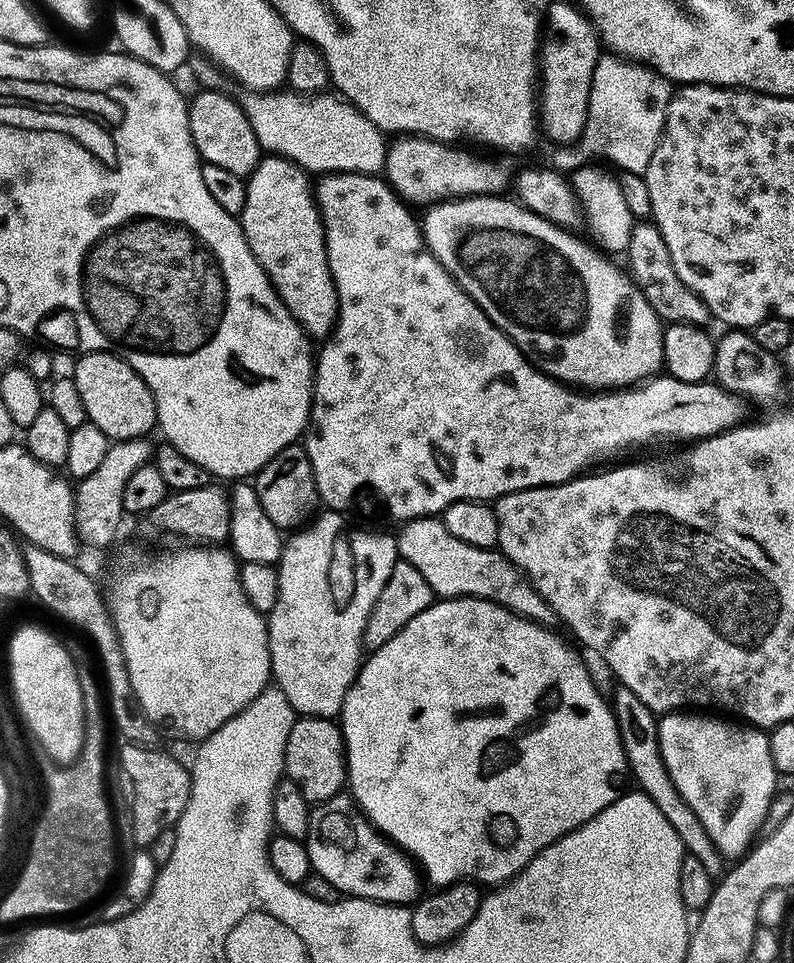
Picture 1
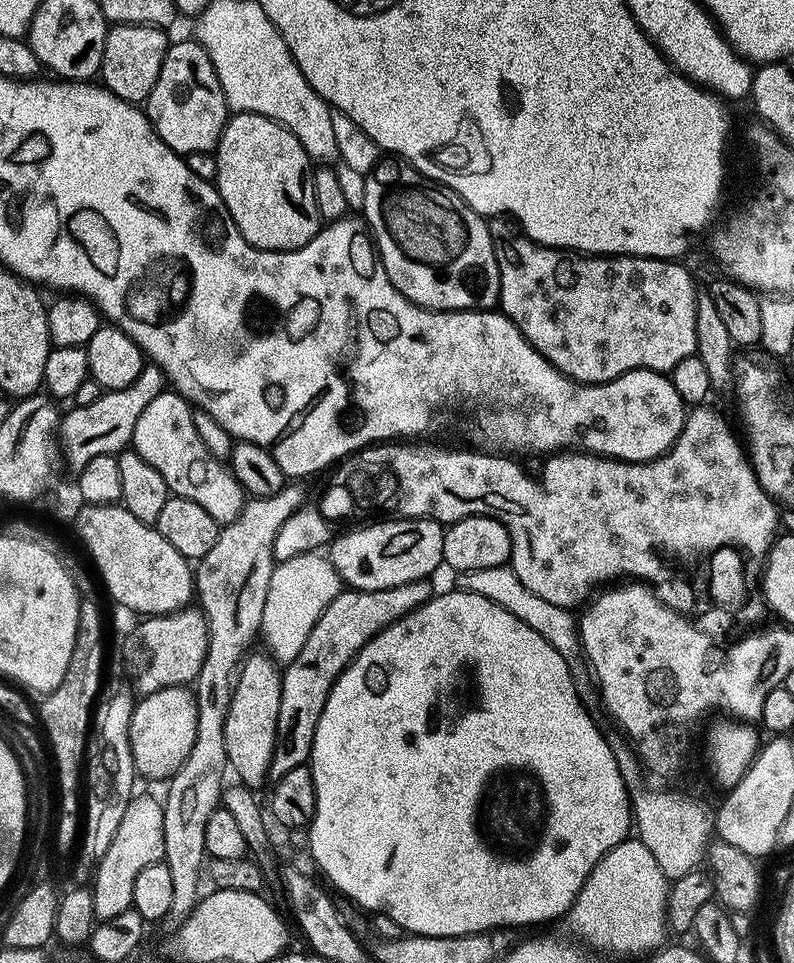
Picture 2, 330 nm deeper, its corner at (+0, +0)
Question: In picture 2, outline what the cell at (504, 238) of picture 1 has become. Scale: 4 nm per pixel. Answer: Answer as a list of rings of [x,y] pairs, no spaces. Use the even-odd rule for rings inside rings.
[[[384,158],[365,175],[362,216],[390,282],[407,300],[419,308],[437,312],[492,310],[497,307],[500,271],[493,229],[489,221],[474,211],[453,188],[428,179],[419,167],[403,158]]]

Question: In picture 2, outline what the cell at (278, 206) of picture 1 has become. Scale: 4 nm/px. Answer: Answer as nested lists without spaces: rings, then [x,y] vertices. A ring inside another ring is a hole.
[[[237,112],[229,115],[228,121],[224,123],[214,155],[218,166],[214,181],[216,189],[220,191],[222,202],[230,218],[238,226],[242,238],[246,238],[246,242],[252,247],[264,252],[292,252],[295,248],[306,246],[306,242],[310,242],[320,231],[322,221],[314,202],[312,172],[308,168],[310,158],[302,142],[298,142],[298,138],[290,134],[290,130],[262,114]]]

